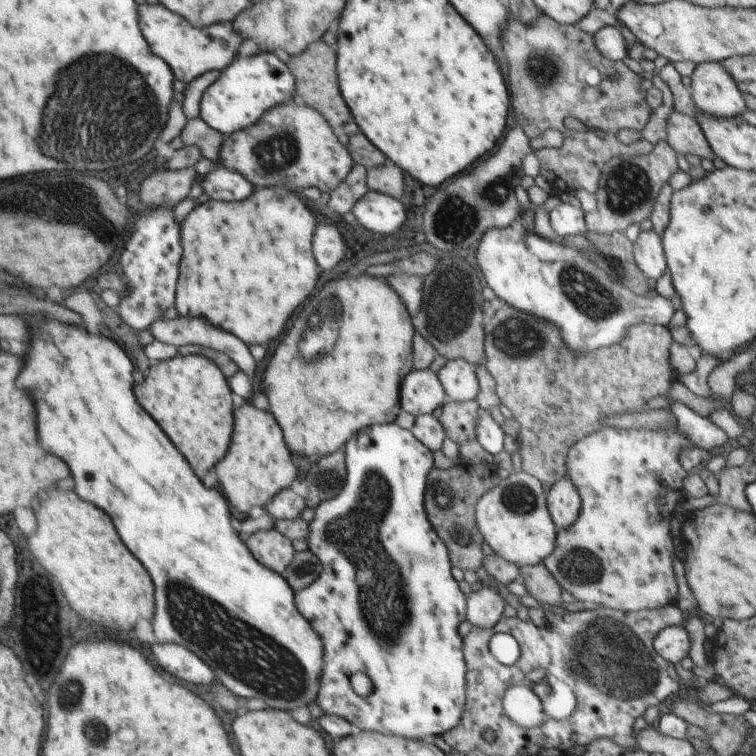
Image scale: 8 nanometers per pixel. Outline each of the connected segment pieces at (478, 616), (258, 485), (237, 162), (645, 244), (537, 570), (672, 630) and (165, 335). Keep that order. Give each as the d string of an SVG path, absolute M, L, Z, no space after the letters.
M484 585L467 598L465 613L467 622L481 630L493 628L503 618L505 605L497 589Z
M250 401L242 408L234 410L234 432L230 440L230 448L226 456L216 464L216 474L220 480L220 488L232 508L248 514L250 508L266 504L284 489L291 489L298 478L299 461L292 456L292 452L284 442L282 430L272 414L262 412Z
M296 98L265 112L258 123L225 137L218 154L222 168L242 174L254 186L280 184L296 192L314 186L329 193L350 174L353 164L348 147L338 140L322 114Z
M653 228L640 232L633 242L633 255L638 268L648 279L656 281L668 270L661 236Z
M542 562L520 567L519 570L526 583L528 594L536 601L550 606L559 606L563 602L562 588Z
M684 625L664 628L653 641L653 648L659 656L672 665L682 663L689 657L690 638Z
M177 316L176 318L162 318L153 322L150 327L150 332L154 336L155 340L175 346L190 346L197 345L201 348L212 348L212 350L224 352L238 365L239 370L244 371L248 378L252 380L254 374L256 374L256 361L248 345L244 342L240 342L240 339L236 336L232 336L230 332L222 332L220 328L212 328L210 324L206 324L204 320L196 320L196 318L186 318L184 316Z

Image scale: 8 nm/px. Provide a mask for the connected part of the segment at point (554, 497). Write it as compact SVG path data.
M558 480L546 494L547 508L555 529L569 528L578 519L581 510L581 497L570 480Z

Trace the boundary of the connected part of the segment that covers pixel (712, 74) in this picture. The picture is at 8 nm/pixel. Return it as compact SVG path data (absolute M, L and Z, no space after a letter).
M720 62L697 64L689 90L693 106L714 118L732 118L747 109L743 92Z

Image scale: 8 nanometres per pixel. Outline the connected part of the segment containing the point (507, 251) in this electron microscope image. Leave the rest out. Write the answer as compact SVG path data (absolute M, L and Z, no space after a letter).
M515 186L514 194L520 204L520 216L506 228L494 226L494 228L486 230L478 242L475 254L476 262L487 287L496 293L498 301L506 302L522 312L528 312L532 316L538 316L538 318L554 324L560 330L559 334L562 336L566 348L570 346L568 350L574 356L590 354L590 352L596 352L598 348L620 344L626 338L626 332L632 324L646 322L667 327L676 312L670 298L660 295L649 298L646 294L636 294L626 288L624 284L620 284L619 280L615 281L610 278L580 250L574 250L556 239L546 240L536 234L535 228L527 231L523 226L523 215L528 208L532 207L532 202L524 189L521 186Z

